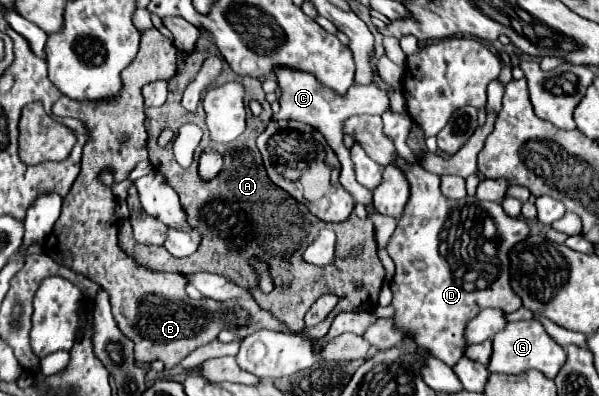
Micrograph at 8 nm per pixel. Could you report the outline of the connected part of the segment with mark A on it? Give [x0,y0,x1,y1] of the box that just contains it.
[131,30,385,338]

